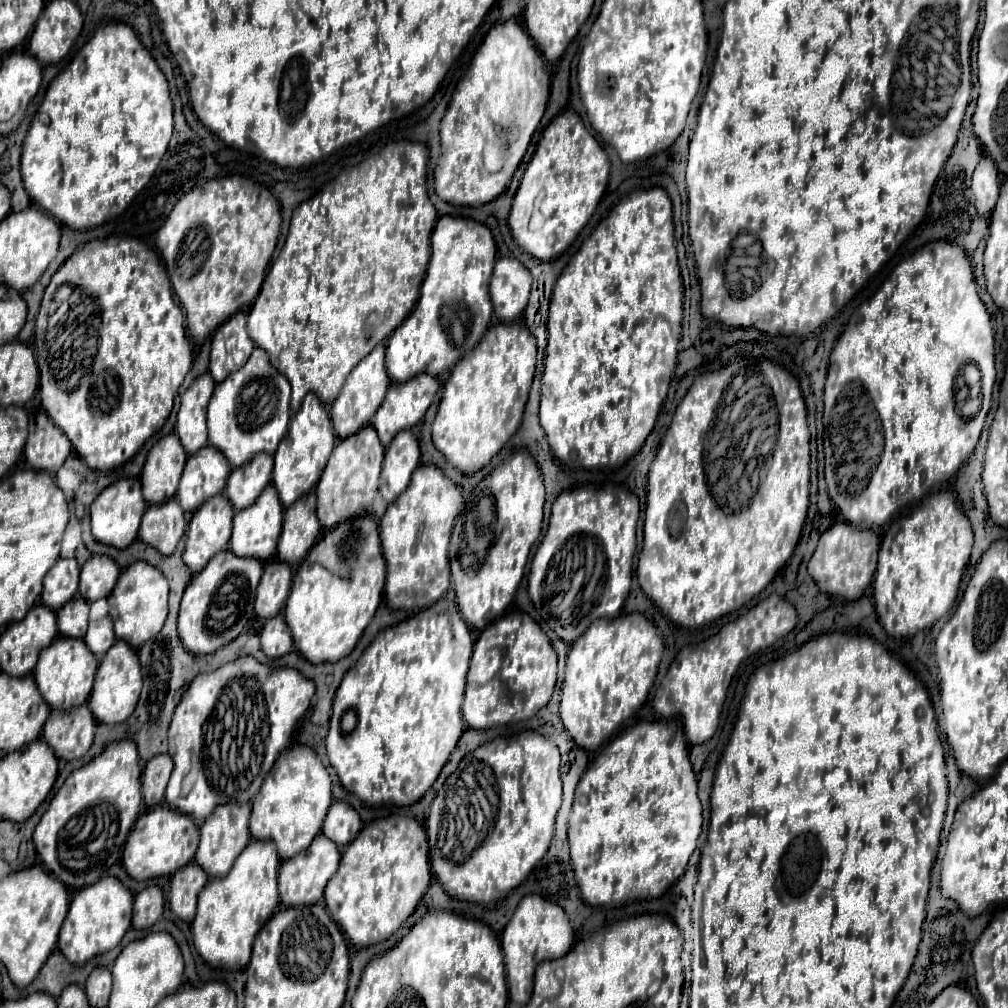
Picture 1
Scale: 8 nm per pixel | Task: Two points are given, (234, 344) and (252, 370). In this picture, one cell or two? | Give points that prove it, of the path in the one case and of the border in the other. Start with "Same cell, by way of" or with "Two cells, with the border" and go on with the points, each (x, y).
Two cells, with the border (217, 385), (226, 380), (232, 372), (242, 368), (255, 350), (255, 347)

